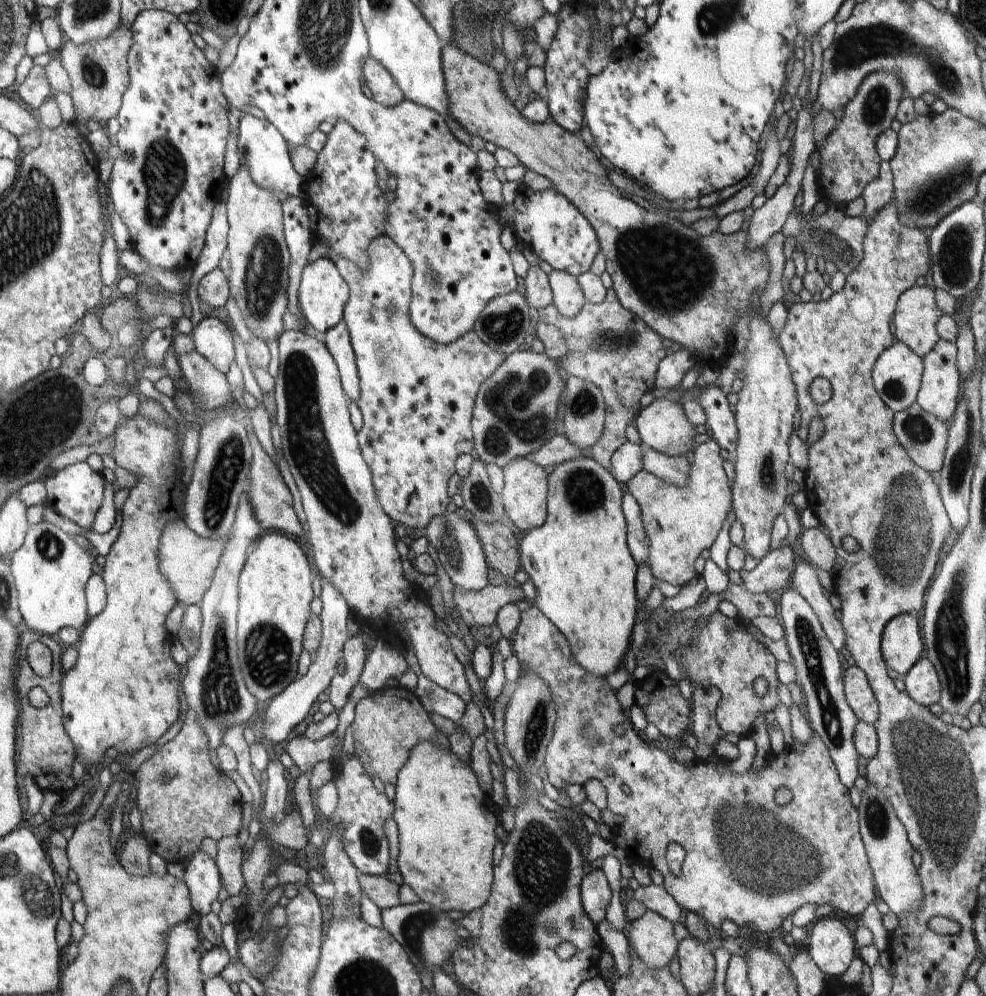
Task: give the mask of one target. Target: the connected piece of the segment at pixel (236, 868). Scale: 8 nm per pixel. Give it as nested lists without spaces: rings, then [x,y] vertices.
[[[238,835],[219,838],[217,840],[218,852],[214,859],[218,867],[222,888],[230,896],[238,896],[244,889],[244,877],[242,874],[243,846],[240,845]]]

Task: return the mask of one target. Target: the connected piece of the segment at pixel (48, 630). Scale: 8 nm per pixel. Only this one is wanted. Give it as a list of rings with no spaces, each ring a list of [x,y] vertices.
[[[47,521],[33,524],[26,533],[22,546],[12,554],[9,561],[10,572],[14,577],[15,587],[19,598],[19,611],[23,621],[40,634],[54,636],[64,627],[74,627],[82,631],[89,622],[87,611],[87,598],[85,586],[90,577],[95,573],[92,572],[92,566],[98,556],[96,549],[92,552],[80,548],[70,534],[62,531]]]

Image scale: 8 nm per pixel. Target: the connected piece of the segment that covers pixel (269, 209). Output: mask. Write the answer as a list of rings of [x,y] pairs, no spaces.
[[[239,165],[238,172],[229,179],[226,197],[229,222],[226,258],[230,262],[226,275],[229,293],[236,300],[254,337],[265,343],[274,342],[285,331],[282,318],[287,312],[291,262],[284,234],[282,202],[274,196],[274,192],[254,184],[248,169]]]

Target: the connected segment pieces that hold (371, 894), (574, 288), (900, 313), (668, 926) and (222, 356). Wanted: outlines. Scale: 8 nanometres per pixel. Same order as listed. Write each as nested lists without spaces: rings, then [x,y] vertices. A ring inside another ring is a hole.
[[[361,874],[360,888],[381,910],[401,905],[400,886],[383,876]]]
[[[553,270],[549,274],[549,285],[553,294],[553,305],[564,318],[574,318],[587,303],[586,296],[578,286],[577,276]]]
[[[914,285],[898,299],[893,316],[894,336],[923,358],[941,339],[935,326],[942,315],[930,286]]]
[[[646,909],[642,918],[630,922],[627,939],[646,968],[669,968],[676,958],[679,942],[674,937],[674,924],[652,910]]]
[[[203,316],[192,332],[196,352],[201,354],[222,374],[226,374],[234,362],[232,330],[218,318]]]

